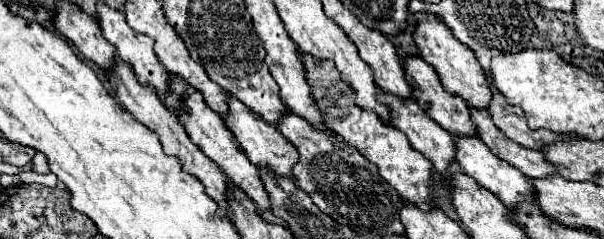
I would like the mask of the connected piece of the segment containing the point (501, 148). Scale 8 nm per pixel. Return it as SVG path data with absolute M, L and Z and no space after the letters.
M471 113L471 117L473 117L473 123L477 125L479 137L499 159L507 161L509 165L513 165L515 169L519 169L523 175L531 179L543 179L555 173L555 165L549 163L543 153L521 147L509 137L505 137L505 133L501 133L495 127L489 113Z

